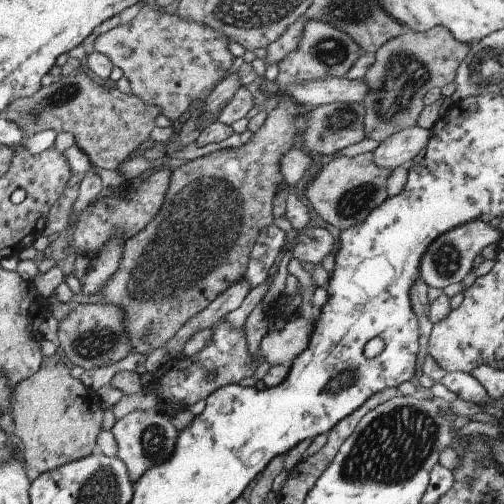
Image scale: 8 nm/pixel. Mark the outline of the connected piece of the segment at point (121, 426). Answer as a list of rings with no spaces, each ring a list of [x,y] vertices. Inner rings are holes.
[[[155,408],[133,410],[113,423],[110,429],[117,445],[117,458],[123,461],[132,484],[152,466],[162,463],[173,450],[177,431],[169,421],[170,415],[157,412]]]

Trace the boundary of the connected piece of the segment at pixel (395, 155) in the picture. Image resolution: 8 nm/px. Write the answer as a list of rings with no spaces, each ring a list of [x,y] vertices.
[[[415,125],[394,132],[372,151],[373,162],[381,168],[392,169],[413,160],[427,142],[428,131]]]

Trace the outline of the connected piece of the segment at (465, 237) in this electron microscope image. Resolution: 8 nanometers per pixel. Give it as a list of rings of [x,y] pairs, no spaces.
[[[471,221],[455,229],[448,230],[435,240],[431,241],[425,254],[421,257],[419,272],[420,278],[427,286],[445,288],[448,284],[455,284],[465,278],[473,266],[473,258],[483,250],[487,244],[499,240],[497,228],[490,228],[487,223]]]

